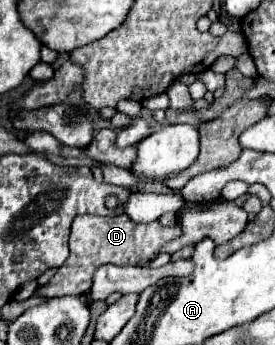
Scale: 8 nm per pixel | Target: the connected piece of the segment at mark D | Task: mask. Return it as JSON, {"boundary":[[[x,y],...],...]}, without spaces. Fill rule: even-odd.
{"boundary":[[[82,214],[72,222],[72,234],[70,234],[70,256],[66,262],[58,268],[56,276],[46,284],[36,288],[36,296],[42,298],[60,298],[68,294],[82,296],[90,290],[92,284],[92,272],[100,264],[130,264],[136,266],[140,260],[148,258],[150,262],[158,256],[160,248],[180,236],[180,224],[174,226],[162,226],[160,222],[150,224],[134,224],[126,214],[120,216],[94,216],[94,214]]]}

